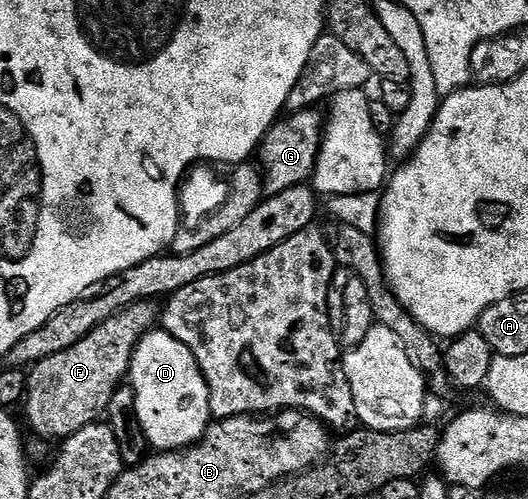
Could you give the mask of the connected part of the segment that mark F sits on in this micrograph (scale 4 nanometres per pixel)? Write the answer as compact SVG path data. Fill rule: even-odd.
M155 301L135 302L133 306L127 306L122 312L110 316L110 320L98 324L98 328L82 336L78 344L66 348L66 352L57 352L55 356L46 356L46 360L37 362L27 371L28 391L22 403L26 426L28 421L29 428L40 438L63 440L74 436L78 428L86 428L91 422L101 421L107 415L110 396L114 396L116 389L127 379L136 346L157 322L158 306Z

